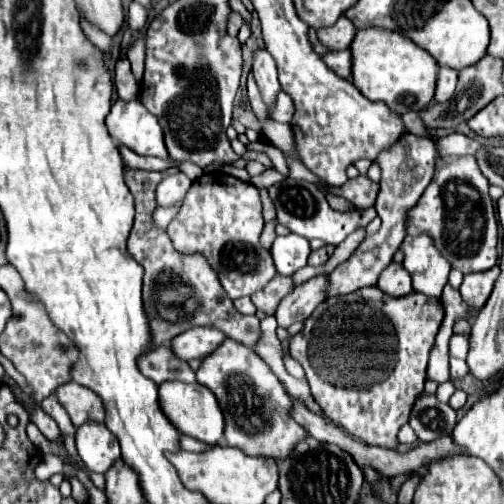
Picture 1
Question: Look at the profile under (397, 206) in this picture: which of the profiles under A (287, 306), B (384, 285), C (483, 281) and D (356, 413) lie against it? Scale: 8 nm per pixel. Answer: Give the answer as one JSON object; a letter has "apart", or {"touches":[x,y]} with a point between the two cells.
{"A":{"touches":[326,287]},"B":{"touches":[382,272]},"C":"apart","D":{"touches":[351,292]}}

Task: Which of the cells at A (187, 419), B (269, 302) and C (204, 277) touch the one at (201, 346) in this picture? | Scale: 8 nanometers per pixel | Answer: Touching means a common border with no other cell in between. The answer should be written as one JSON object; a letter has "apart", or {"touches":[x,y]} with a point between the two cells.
{"A":"apart","B":"apart","C":{"touches":[200,325]}}

